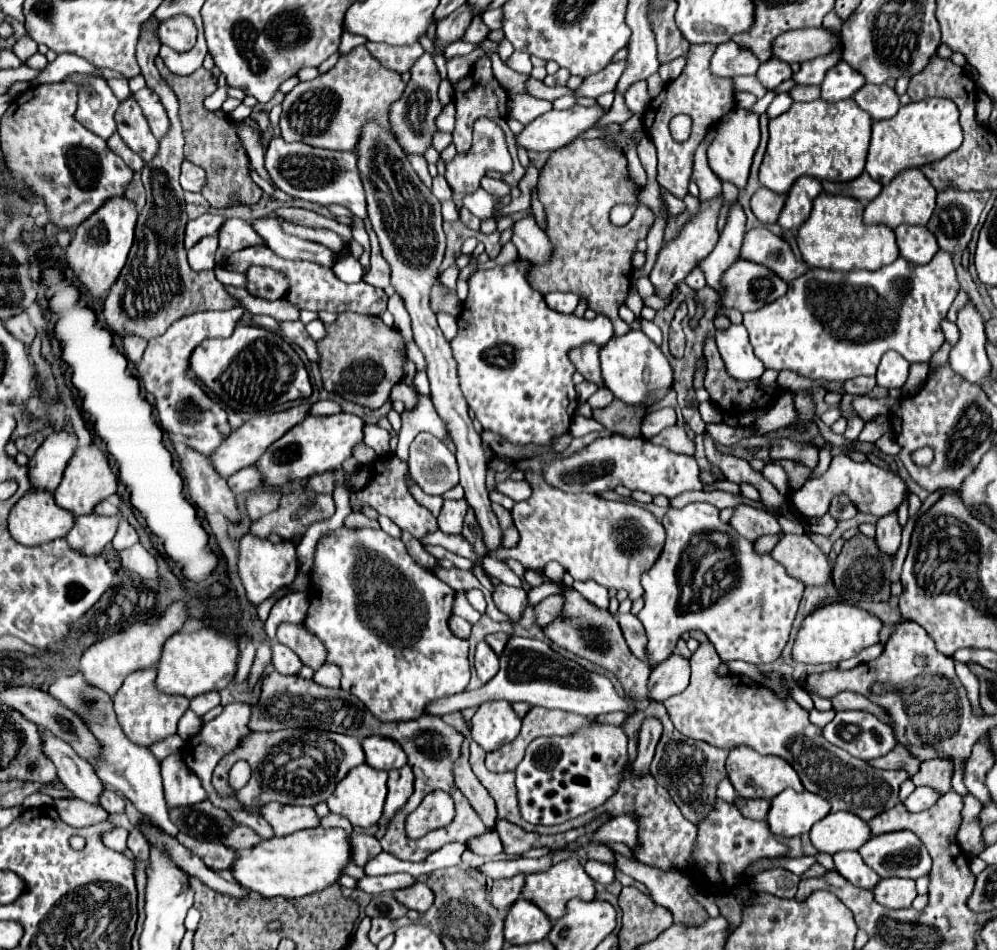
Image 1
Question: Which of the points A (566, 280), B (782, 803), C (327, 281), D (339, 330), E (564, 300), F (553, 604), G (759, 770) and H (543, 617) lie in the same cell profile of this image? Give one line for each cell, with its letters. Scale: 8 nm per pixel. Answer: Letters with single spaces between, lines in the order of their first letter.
A
B
C
D
E
F H
G

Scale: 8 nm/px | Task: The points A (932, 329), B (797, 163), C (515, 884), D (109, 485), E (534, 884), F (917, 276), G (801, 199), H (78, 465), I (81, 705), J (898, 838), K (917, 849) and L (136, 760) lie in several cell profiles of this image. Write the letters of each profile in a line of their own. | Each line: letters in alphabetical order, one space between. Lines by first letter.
A F
B
C
D H
E
G
I L
J K

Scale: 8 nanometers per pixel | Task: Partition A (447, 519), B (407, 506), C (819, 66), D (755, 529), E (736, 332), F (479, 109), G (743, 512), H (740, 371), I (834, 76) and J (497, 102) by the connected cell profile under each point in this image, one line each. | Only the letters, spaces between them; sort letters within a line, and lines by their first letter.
A
B
C
D G
E H
F J
I

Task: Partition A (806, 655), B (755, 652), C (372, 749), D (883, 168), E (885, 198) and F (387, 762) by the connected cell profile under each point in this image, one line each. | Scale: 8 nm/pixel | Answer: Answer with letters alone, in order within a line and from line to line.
A
B
C F
D
E

